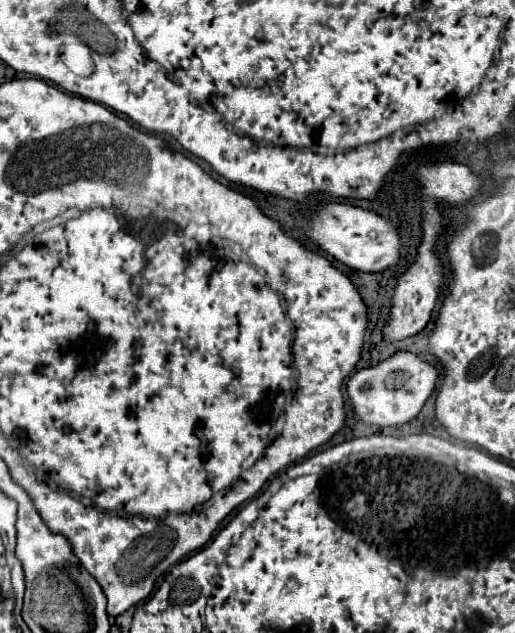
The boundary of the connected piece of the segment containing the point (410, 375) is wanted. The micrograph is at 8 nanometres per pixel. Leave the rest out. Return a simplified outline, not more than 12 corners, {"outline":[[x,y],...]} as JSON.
{"outline":[[411,352],[357,370],[357,420],[401,426],[435,390],[437,370]]}

